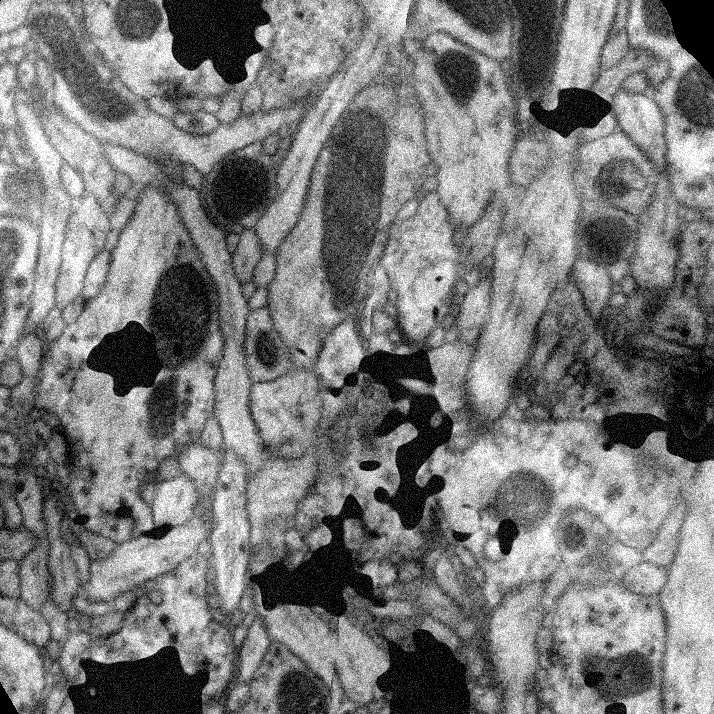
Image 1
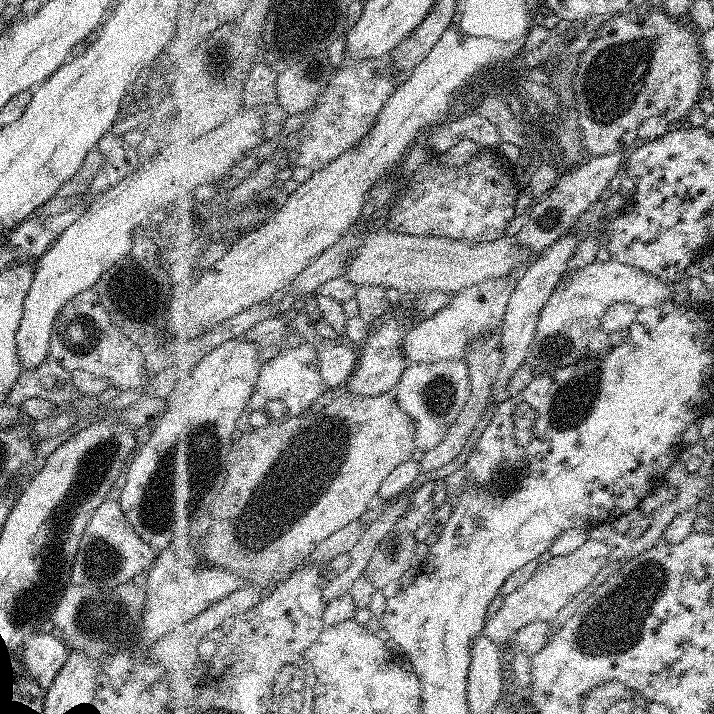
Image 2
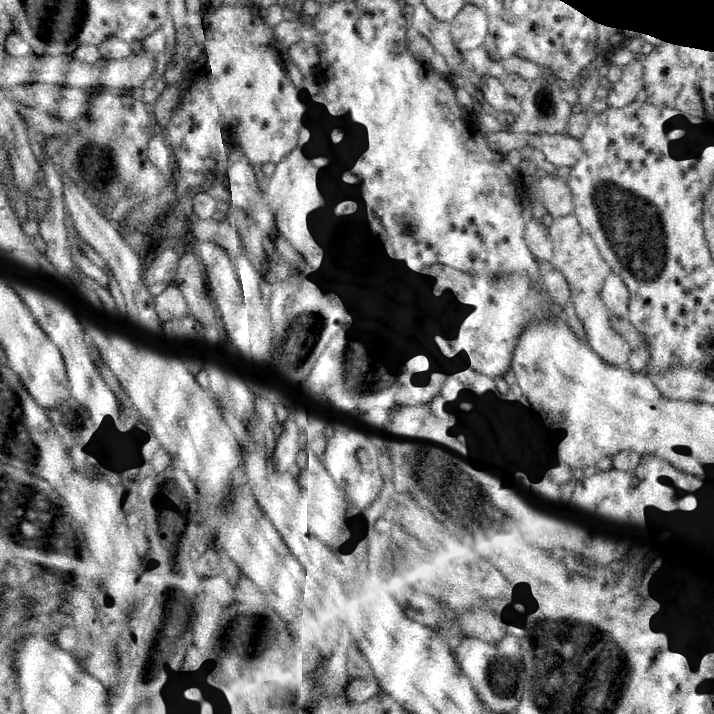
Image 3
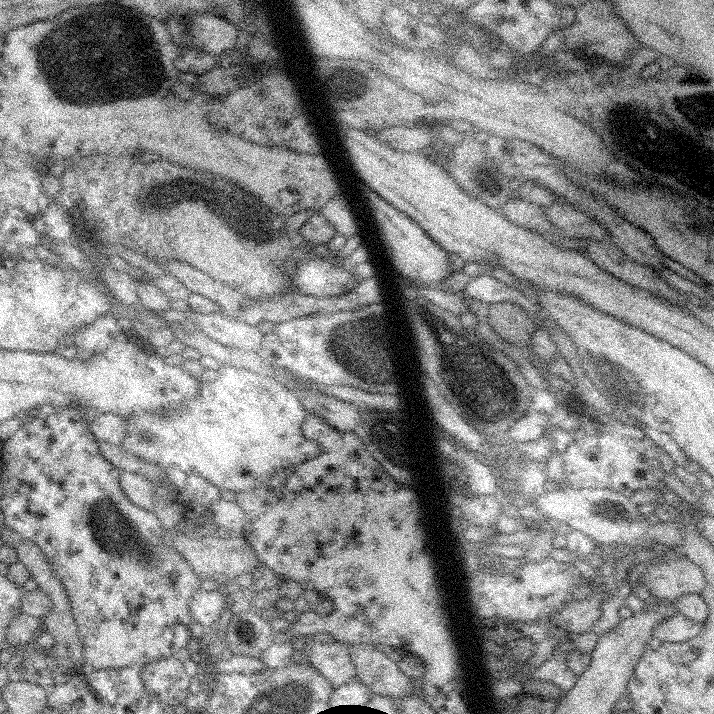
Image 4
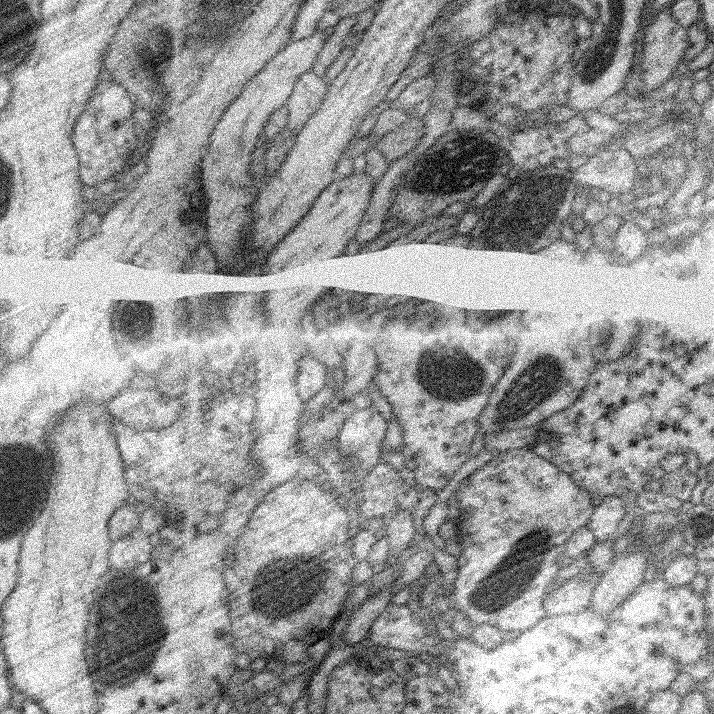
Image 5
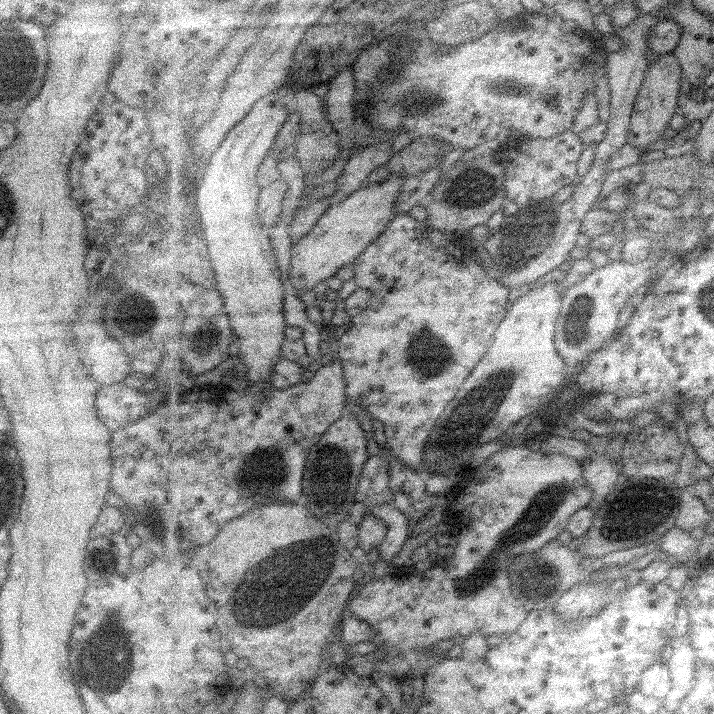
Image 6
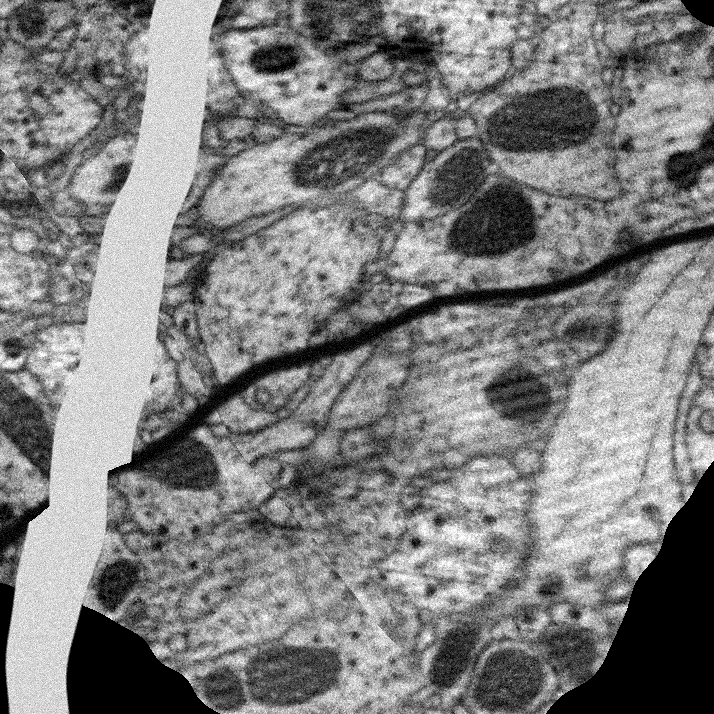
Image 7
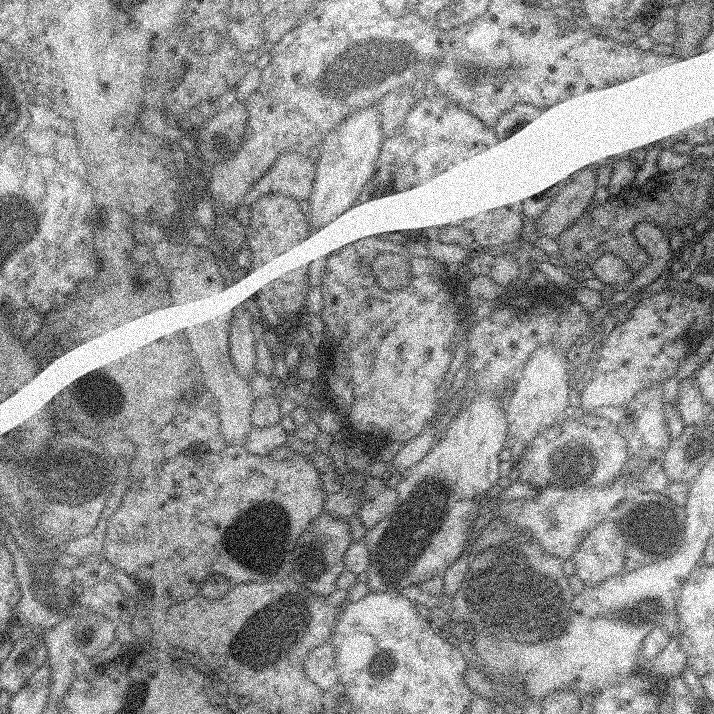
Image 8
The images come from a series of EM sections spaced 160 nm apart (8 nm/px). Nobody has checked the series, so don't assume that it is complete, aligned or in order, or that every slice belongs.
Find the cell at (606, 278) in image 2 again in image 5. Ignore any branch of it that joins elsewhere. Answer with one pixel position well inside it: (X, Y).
(551, 368)

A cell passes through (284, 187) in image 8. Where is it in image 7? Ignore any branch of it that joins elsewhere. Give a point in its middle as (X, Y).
(231, 408)

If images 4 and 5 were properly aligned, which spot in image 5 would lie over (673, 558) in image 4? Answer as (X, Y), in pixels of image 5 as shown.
(644, 21)

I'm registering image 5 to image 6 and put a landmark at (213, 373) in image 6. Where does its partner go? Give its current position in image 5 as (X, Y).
(234, 370)

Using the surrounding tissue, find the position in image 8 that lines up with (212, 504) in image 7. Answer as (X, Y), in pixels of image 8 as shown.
(284, 65)

